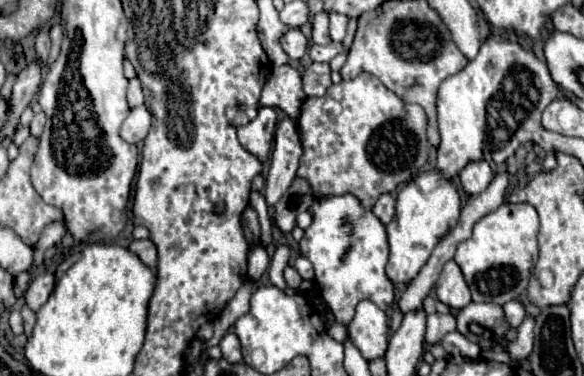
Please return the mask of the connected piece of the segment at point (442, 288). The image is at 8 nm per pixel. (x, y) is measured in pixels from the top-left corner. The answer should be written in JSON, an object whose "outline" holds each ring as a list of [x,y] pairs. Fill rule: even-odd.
{"outline":[[[448,261],[444,265],[444,269],[440,273],[440,279],[436,283],[436,295],[452,311],[460,311],[462,307],[466,307],[472,301],[470,299],[470,289],[464,281],[464,275],[454,261]]]}

